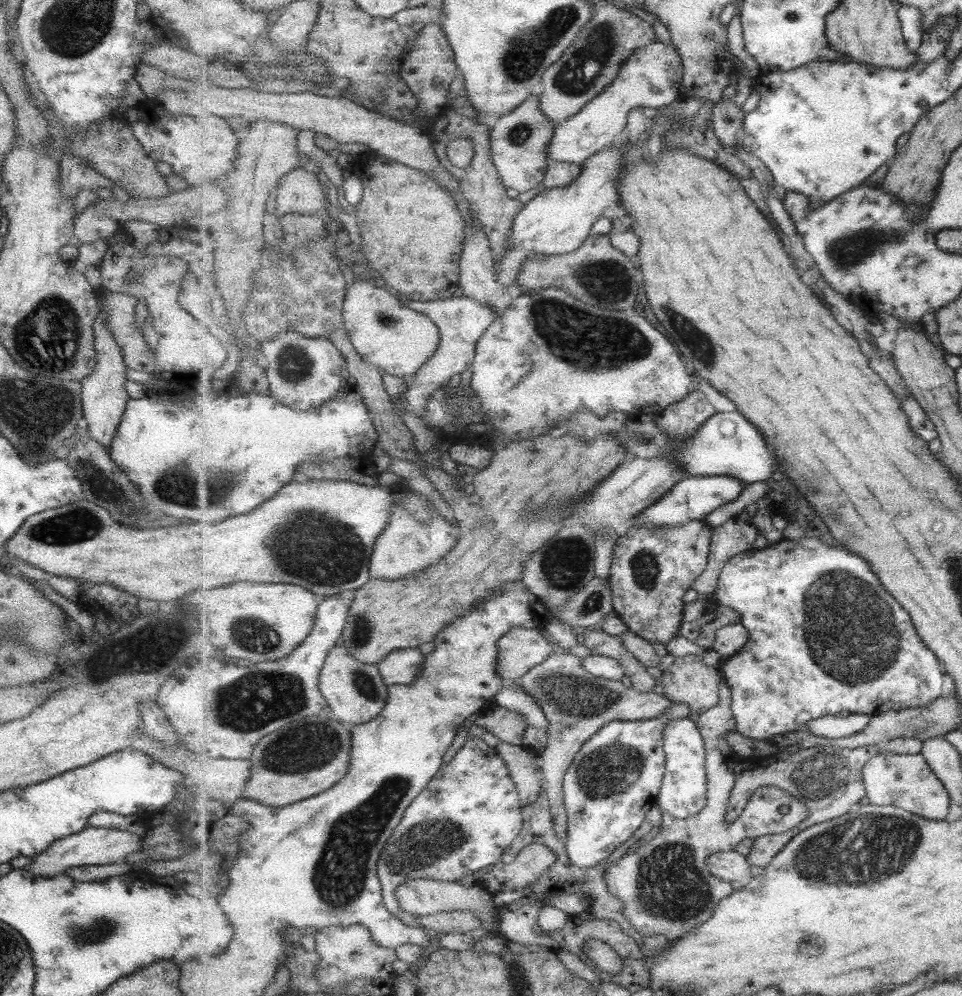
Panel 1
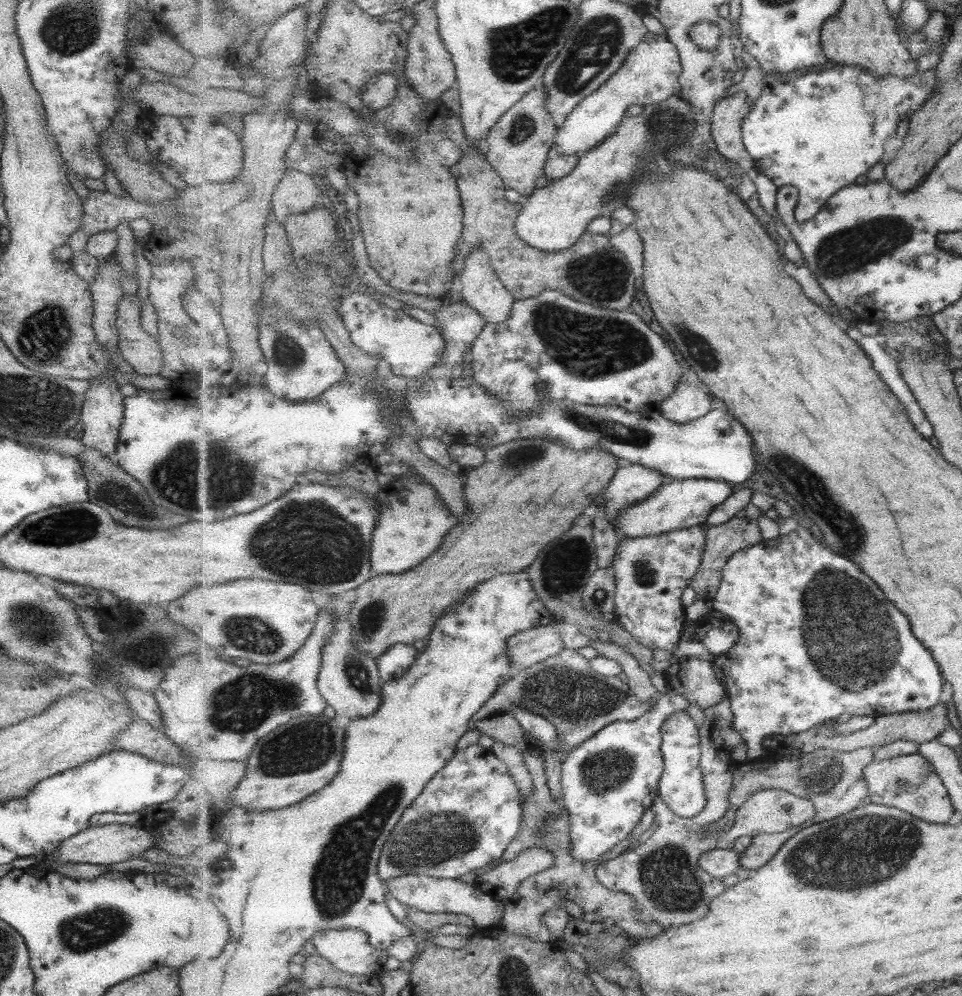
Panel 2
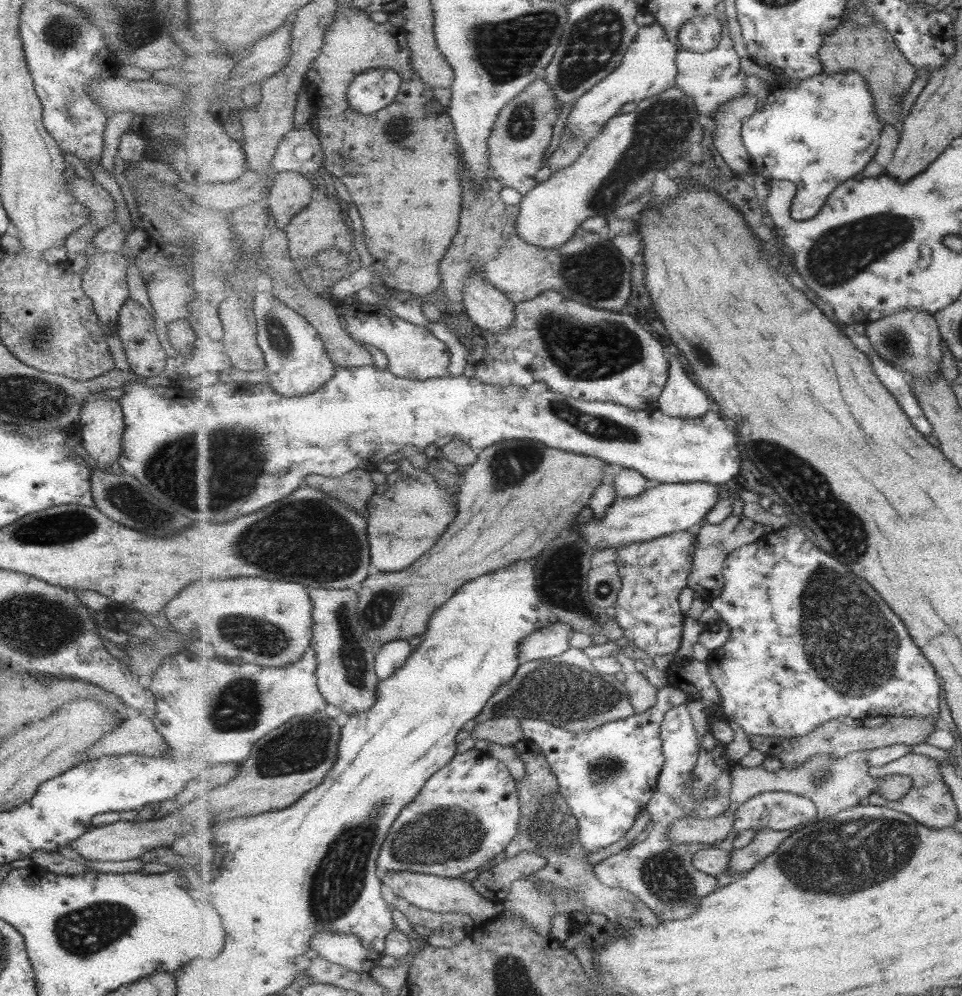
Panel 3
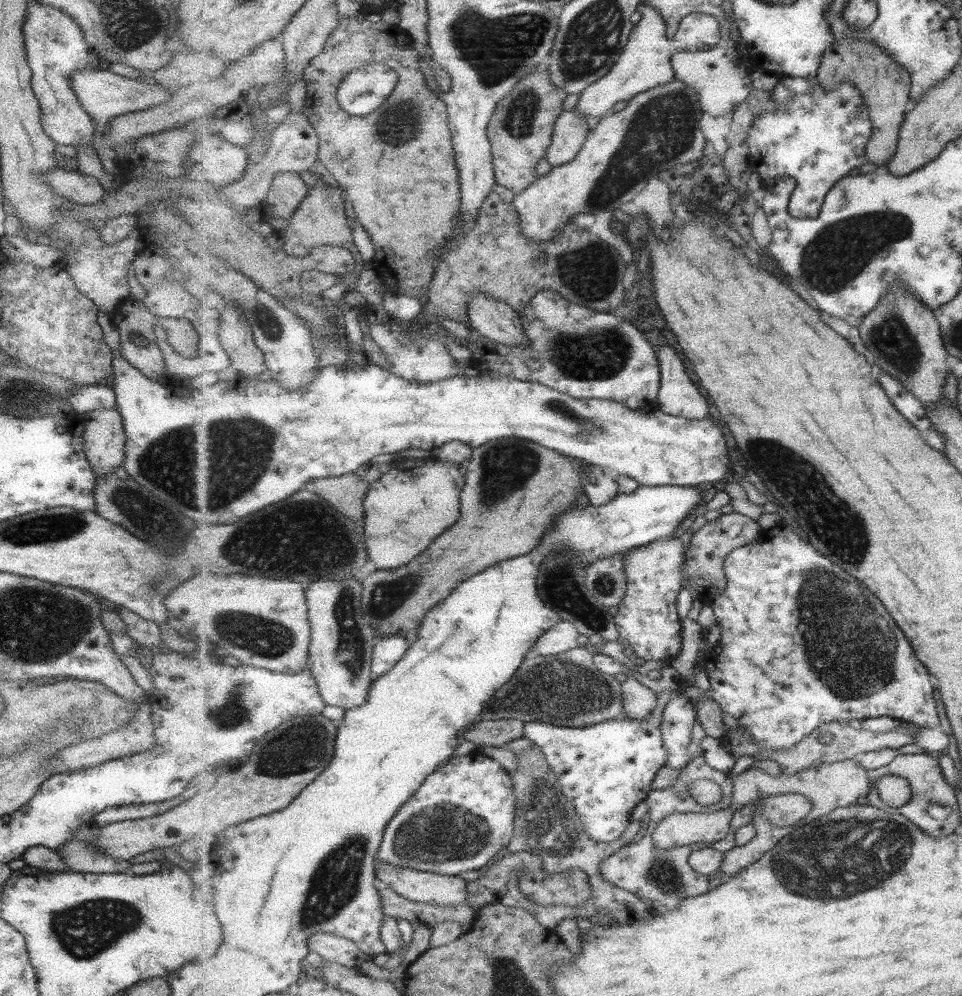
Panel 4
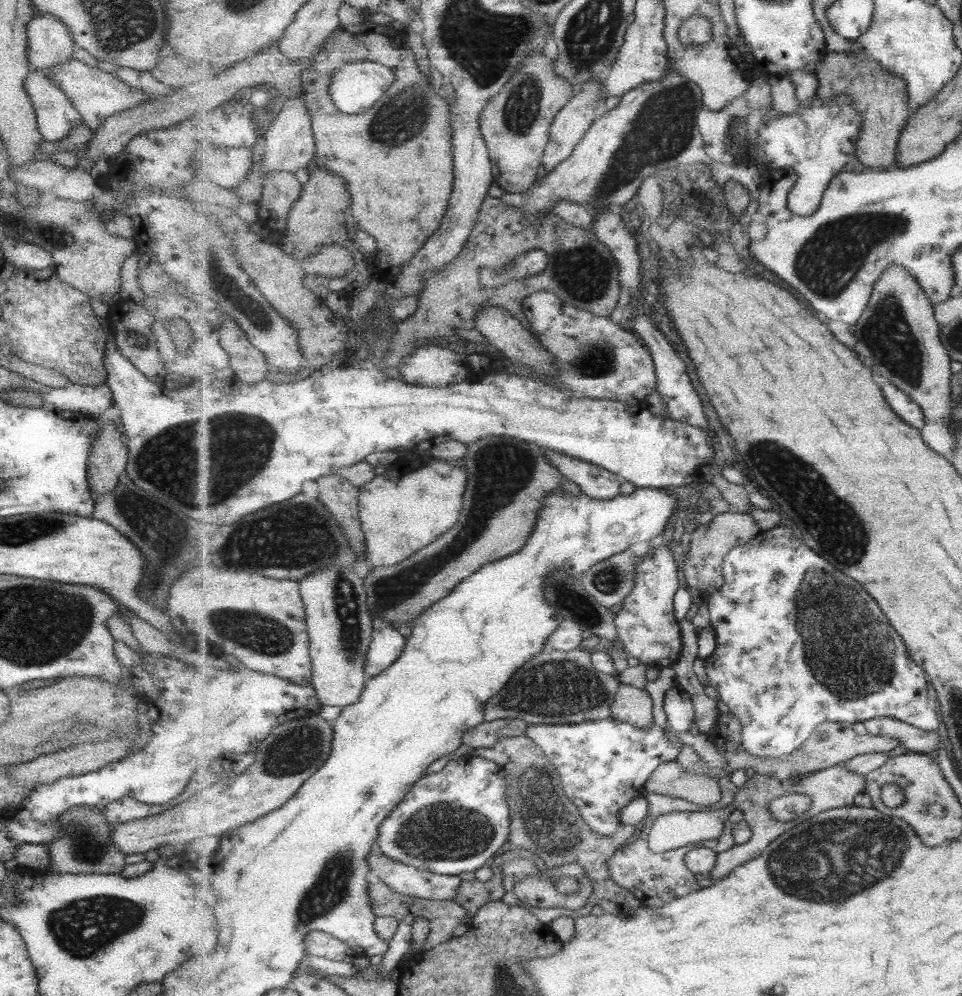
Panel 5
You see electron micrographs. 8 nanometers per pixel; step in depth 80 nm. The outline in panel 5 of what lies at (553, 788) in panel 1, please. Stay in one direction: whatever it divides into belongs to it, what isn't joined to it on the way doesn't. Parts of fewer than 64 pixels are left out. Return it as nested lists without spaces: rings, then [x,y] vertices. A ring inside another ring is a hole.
[[[587,648],[570,651],[544,649],[521,667],[505,688],[489,700],[489,704],[485,706],[485,720],[491,722],[491,720],[523,718],[528,724],[571,724],[611,719],[612,706],[617,700],[621,685],[617,676],[597,670],[592,661],[592,654]]]

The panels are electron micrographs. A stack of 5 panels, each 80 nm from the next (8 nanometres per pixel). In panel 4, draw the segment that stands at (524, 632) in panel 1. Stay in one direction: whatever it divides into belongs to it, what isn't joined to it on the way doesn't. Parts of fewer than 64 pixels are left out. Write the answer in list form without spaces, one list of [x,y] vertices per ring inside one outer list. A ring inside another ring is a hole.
[[[561,621],[541,636],[531,655],[554,655],[579,647],[579,634],[577,626]]]

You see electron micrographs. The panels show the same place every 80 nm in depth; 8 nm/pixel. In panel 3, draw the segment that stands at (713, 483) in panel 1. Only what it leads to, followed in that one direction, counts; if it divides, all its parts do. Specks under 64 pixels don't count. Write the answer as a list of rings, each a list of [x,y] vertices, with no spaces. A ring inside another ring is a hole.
[[[707,482],[655,484],[639,496],[617,497],[600,519],[593,517],[581,525],[580,534],[592,544],[595,551],[604,546],[617,550],[621,546],[701,526],[705,523],[707,512],[717,504],[719,496],[719,486]]]

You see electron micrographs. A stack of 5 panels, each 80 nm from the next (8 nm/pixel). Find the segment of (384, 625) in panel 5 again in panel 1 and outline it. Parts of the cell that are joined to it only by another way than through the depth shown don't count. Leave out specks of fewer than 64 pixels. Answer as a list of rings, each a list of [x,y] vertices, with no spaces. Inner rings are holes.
[[[418,648],[392,650],[378,665],[388,685],[408,685],[417,680],[425,655]]]

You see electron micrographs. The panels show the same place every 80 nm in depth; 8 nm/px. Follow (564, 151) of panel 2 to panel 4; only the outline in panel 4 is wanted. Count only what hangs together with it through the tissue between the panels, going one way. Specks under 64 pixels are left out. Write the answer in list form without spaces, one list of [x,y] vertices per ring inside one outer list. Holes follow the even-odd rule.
[[[643,1],[638,12],[640,21],[633,27],[629,42],[625,45],[620,59],[615,63],[609,75],[601,78],[580,94],[576,109],[589,123],[594,124],[611,114],[619,101],[629,101],[643,92],[649,92],[659,86],[673,84],[676,80],[676,69],[672,65],[672,56],[679,50],[677,42],[671,42],[666,33],[665,19],[651,3]]]

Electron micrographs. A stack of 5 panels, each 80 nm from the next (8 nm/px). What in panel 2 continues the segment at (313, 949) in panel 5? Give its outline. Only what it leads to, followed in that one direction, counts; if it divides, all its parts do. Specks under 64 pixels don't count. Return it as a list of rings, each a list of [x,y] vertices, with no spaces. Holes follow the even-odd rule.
[[[356,928],[316,932],[312,944],[318,954],[348,975],[381,974],[389,958],[388,949],[375,948],[368,942],[368,934]]]

